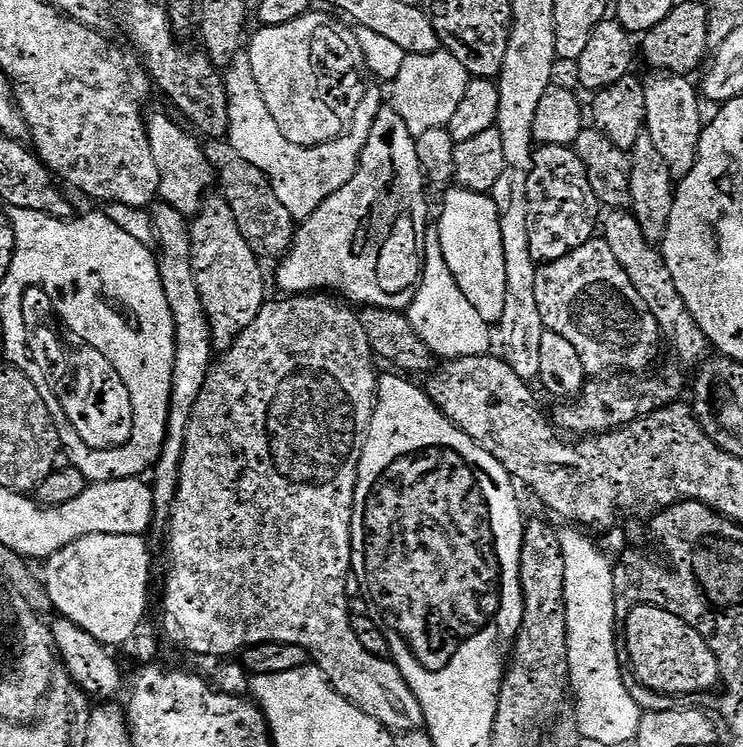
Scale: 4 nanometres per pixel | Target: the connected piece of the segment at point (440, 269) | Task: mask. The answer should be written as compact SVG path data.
M429 235L424 253L424 274L420 277L416 297L406 309L406 315L422 342L436 358L445 356L445 361L451 362L471 356L487 356L493 351L493 329L484 321L482 314L470 306L466 294L462 294L462 286L458 286L454 274L450 274L450 266L446 266L446 258L442 254L439 235Z

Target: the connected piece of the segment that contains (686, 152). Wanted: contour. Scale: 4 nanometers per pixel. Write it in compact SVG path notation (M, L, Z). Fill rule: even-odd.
M656 74L646 84L646 110L654 135L657 139L658 150L662 150L662 158L666 158L668 168L673 177L683 178L690 174L696 161L696 153L700 151L700 134L706 124L700 121L700 104L702 96L691 84L689 77L684 74Z

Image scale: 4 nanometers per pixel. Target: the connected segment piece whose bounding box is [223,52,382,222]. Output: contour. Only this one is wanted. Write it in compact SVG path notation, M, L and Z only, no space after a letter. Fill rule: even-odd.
M235 53L228 63L228 70L223 73L229 114L226 140L232 144L234 150L238 150L242 158L266 176L279 201L289 210L292 219L303 222L307 216L314 214L314 210L318 210L318 206L322 206L322 202L326 202L328 196L333 196L338 189L346 186L346 182L350 182L350 178L354 178L356 167L360 165L360 155L382 104L372 90L365 91L362 102L352 115L350 127L343 136L313 148L303 148L290 142L290 138L286 138L282 130L278 130L278 122L274 122L258 82L254 79L248 54Z

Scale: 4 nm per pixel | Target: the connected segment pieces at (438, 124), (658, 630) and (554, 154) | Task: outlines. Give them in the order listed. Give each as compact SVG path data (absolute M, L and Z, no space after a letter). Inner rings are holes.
M446 50L434 54L408 54L402 62L396 80L391 81L392 104L391 107L400 115L402 122L414 137L426 134L428 130L447 128L450 118L454 118L454 110L462 103L466 95L466 86L470 73L458 58L451 56Z
M659 605L634 607L624 618L624 650L636 674L635 679L647 690L659 695L696 694L719 685L720 667L709 644L698 634L695 625L686 623L675 612Z
M546 144L533 151L532 169L528 175L528 225L530 254L537 265L552 264L560 258L566 258L586 241L593 239L602 216L600 208L601 197L575 147Z

